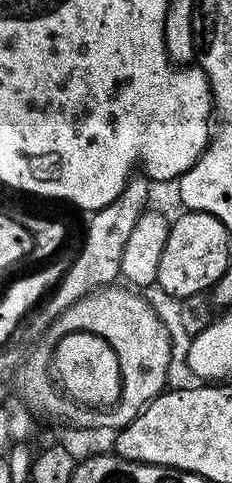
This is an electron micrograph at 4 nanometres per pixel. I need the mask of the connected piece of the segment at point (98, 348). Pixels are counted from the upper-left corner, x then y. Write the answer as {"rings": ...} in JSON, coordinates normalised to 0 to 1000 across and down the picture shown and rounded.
{"rings":[[[293,689],[246,706],[233,725],[233,762],[250,770],[272,810],[379,845],[478,845],[513,832],[530,807],[522,758],[509,737],[466,706],[414,689]]]}

